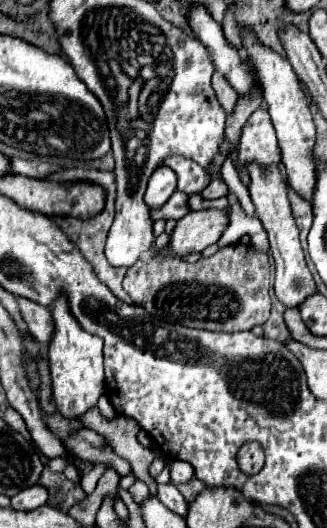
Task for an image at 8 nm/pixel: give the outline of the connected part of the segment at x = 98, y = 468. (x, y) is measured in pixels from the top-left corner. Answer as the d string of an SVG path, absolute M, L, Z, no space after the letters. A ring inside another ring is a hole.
M97 464L92 469L84 472L80 486L87 495L90 495L95 490L98 480L108 468L107 464Z

